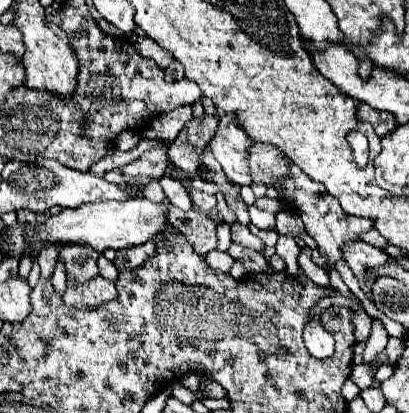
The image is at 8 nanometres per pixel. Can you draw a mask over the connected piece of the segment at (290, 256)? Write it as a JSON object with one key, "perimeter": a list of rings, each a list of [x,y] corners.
{"perimeter":[[[280,235],[276,243],[276,253],[286,261],[288,271],[294,275],[298,271],[298,253],[300,253],[298,243],[292,237]]]}

